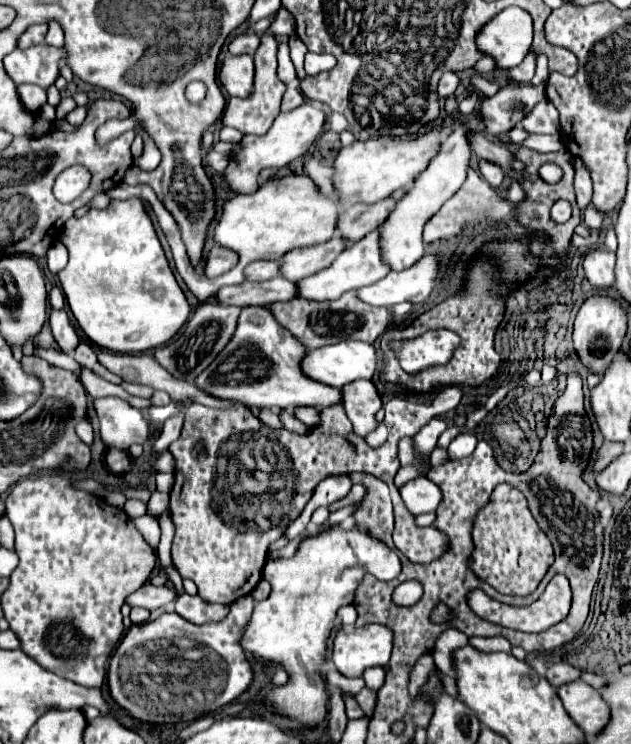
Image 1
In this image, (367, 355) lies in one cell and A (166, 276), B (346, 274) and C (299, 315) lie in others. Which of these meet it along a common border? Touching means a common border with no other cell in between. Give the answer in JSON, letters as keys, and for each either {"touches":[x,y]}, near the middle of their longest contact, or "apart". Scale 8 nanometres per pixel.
{"A":"apart","B":"apart","C":{"touches":[340,341]}}

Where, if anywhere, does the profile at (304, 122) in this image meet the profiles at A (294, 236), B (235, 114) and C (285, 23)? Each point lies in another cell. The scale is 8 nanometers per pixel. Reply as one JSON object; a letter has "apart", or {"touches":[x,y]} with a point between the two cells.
{"A":{"touches":[248,193]},"B":{"touches":[266,131]},"C":"apart"}

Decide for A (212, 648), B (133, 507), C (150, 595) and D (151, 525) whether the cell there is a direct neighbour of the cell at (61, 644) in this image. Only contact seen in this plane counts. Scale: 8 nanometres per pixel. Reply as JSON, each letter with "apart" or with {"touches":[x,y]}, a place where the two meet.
{"A":{"touches":[112,654]},"B":{"touches":[127,514]},"C":{"touches":[134,591]},"D":{"touches":[141,536]}}

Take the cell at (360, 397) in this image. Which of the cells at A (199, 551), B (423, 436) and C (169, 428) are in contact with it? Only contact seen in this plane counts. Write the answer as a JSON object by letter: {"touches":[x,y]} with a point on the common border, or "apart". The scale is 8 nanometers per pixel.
{"A":{"touches":[350,421]},"B":"apart","C":"apart"}

